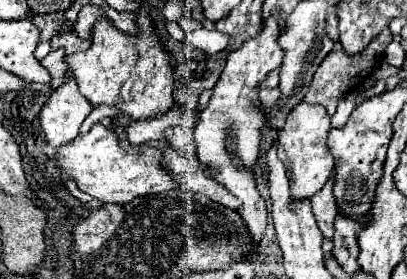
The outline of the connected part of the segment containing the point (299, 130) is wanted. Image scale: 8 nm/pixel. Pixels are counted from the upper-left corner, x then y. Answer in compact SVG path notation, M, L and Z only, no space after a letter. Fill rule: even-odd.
M302 100L290 110L290 114L286 116L286 124L278 130L278 158L284 162L290 174L296 198L314 196L332 174L334 158L326 144L330 128L330 116L326 114L326 110L318 104L308 104L306 100Z

